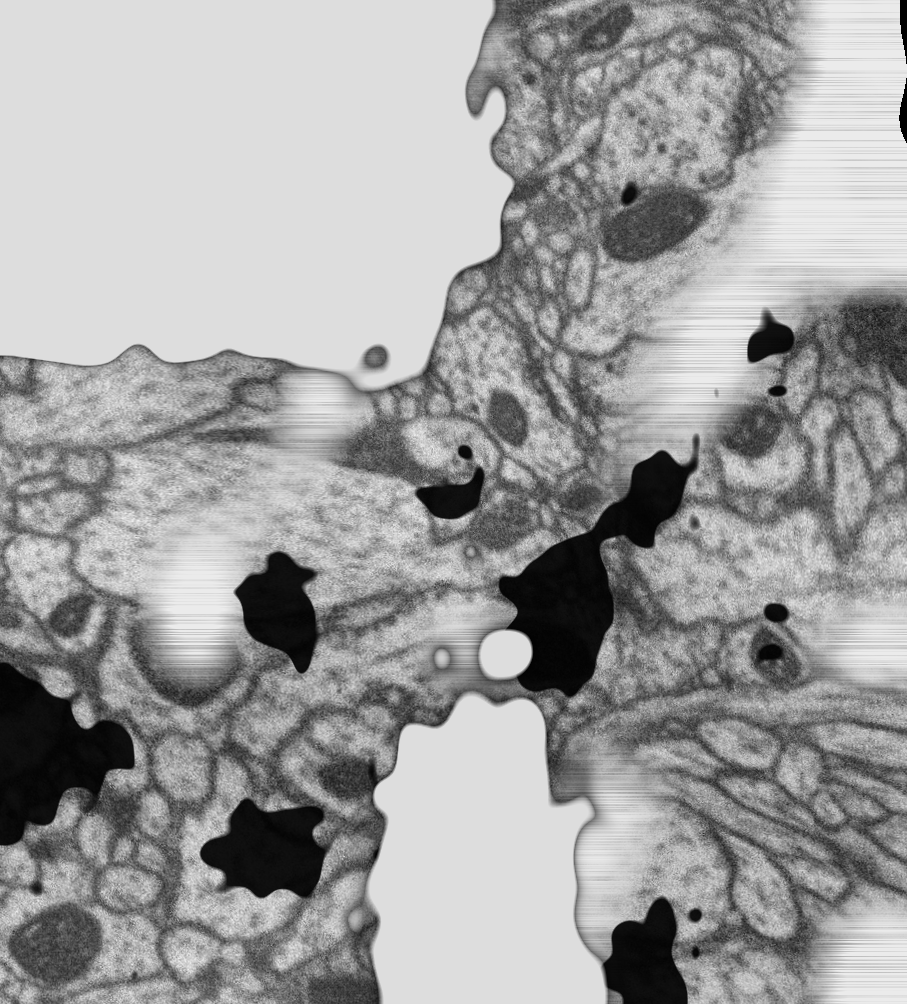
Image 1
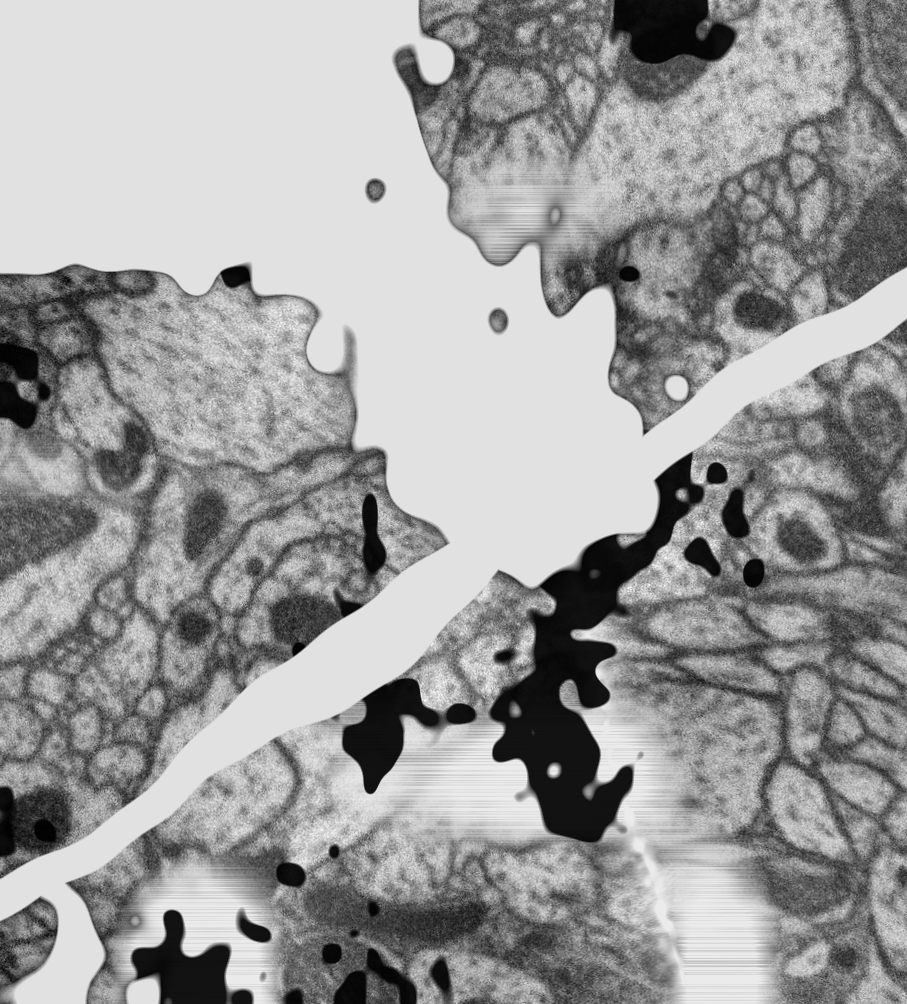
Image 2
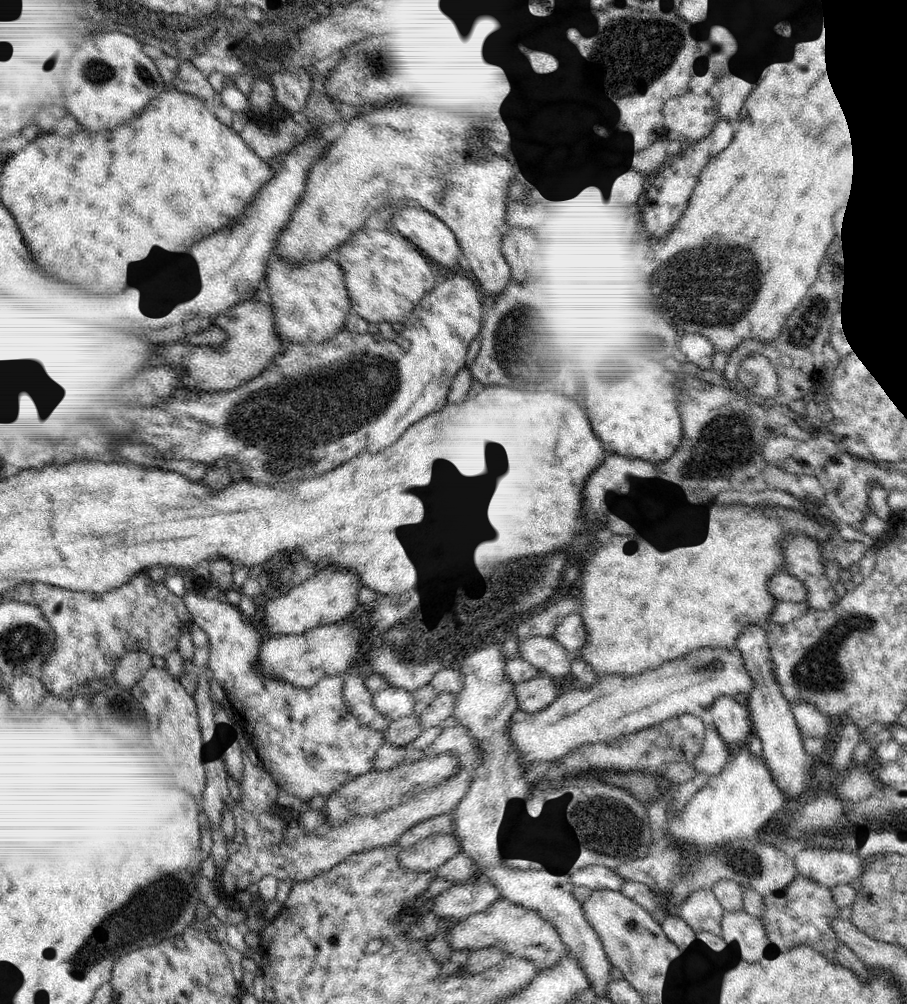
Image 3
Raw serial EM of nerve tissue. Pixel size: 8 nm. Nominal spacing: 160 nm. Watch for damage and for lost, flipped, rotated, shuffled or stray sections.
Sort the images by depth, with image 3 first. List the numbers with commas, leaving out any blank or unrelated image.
3, 1, 2

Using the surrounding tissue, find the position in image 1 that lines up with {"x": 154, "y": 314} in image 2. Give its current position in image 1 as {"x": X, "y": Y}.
{"x": 104, "y": 491}

